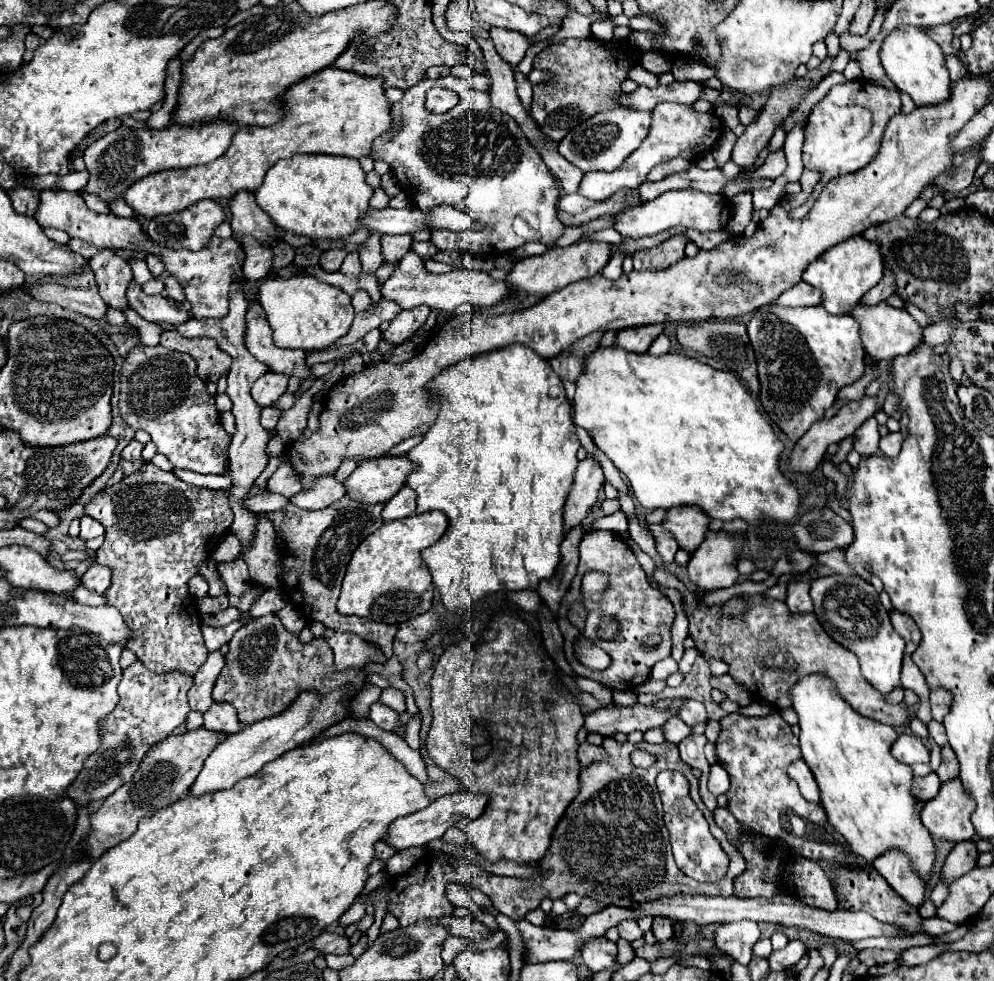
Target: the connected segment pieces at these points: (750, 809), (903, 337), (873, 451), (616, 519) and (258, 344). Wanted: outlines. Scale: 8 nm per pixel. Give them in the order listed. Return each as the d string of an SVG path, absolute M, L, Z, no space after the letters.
M774 711L766 717L744 717L730 713L720 719L722 731L716 741L718 763L730 775L730 789L726 793L730 813L764 837L786 841L798 855L812 861L844 861L852 863L854 855L844 847L844 839L826 825L822 805L806 801L796 781L788 777L790 759L800 757L798 737L790 725Z
M882 301L880 305L872 305L872 309L868 309L868 305L856 305L856 309L852 309L852 317L860 325L860 341L864 345L864 351L878 361L890 361L892 357L906 355L922 341L922 327L906 313L906 309L890 307L886 301Z
M870 417L854 433L854 451L858 451L862 457L878 455L878 439L878 423L874 417Z
M616 511L614 515L600 517L594 523L584 525L584 529L586 531L590 531L590 529L610 529L610 531L616 531L620 537L626 537L626 533L628 533L628 521L626 521L626 515L622 511Z
M252 303L248 307L246 313L246 347L248 351L262 361L264 365L268 365L270 371L276 373L284 373L288 377L298 377L302 381L310 379L312 373L308 369L308 365L304 363L304 353L302 351L290 351L290 349L280 349L274 345L272 341L272 329L266 321L264 309L258 307L256 303Z

